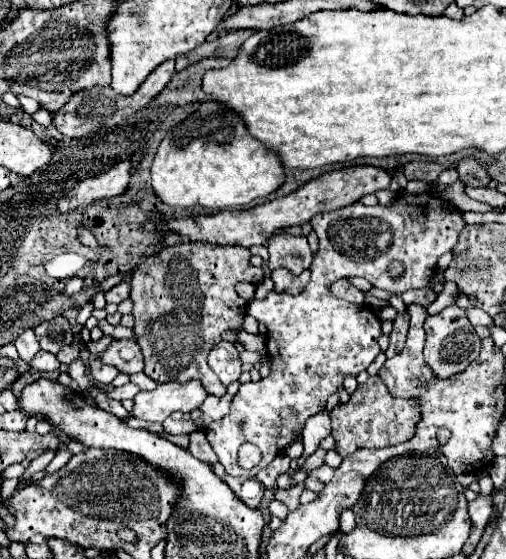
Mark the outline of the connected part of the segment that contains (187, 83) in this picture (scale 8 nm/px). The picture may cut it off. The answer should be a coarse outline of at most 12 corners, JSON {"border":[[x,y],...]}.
{"border":[[207,58],[175,74],[149,106],[205,100],[203,72],[227,66]]}

